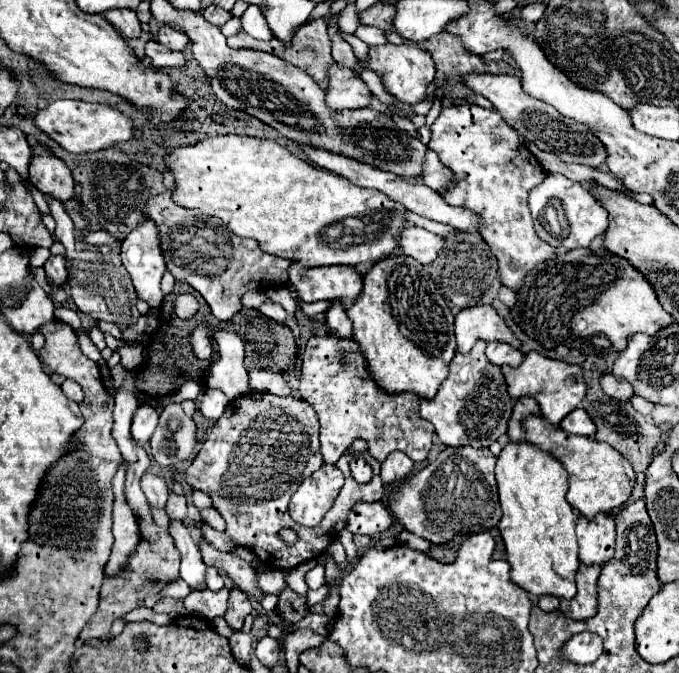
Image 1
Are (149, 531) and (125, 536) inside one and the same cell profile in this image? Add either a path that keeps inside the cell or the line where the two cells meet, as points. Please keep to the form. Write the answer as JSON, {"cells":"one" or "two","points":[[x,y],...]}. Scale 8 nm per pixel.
{"cells":"two","points":[[106,575],[114,576],[118,574],[121,566],[128,561],[135,546],[139,543],[139,529],[132,510],[129,508],[124,497],[125,481]]}

